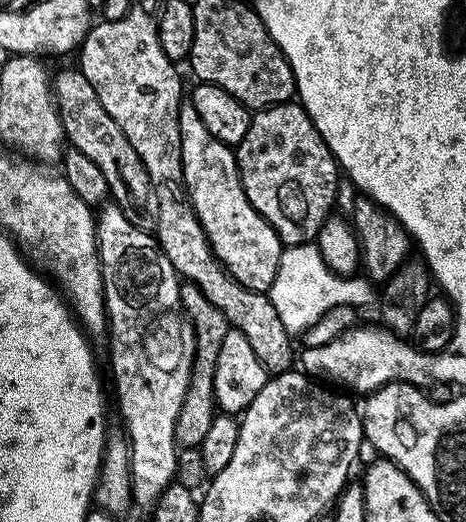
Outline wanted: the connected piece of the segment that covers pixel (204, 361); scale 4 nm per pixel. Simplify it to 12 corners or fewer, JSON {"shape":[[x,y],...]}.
{"shape":[[189,282],[182,309],[198,349],[176,438],[198,448],[216,415],[214,375],[228,327],[224,314]]}

